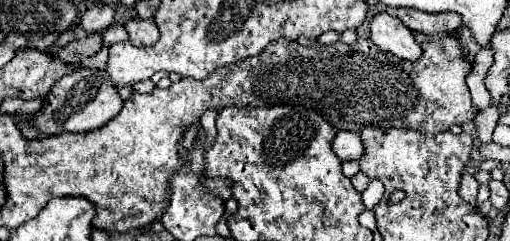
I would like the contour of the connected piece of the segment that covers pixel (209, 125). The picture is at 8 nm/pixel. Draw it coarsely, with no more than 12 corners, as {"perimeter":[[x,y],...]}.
{"perimeter":[[206,111],[200,119],[206,131],[206,151],[218,134],[216,128],[218,111]]}

